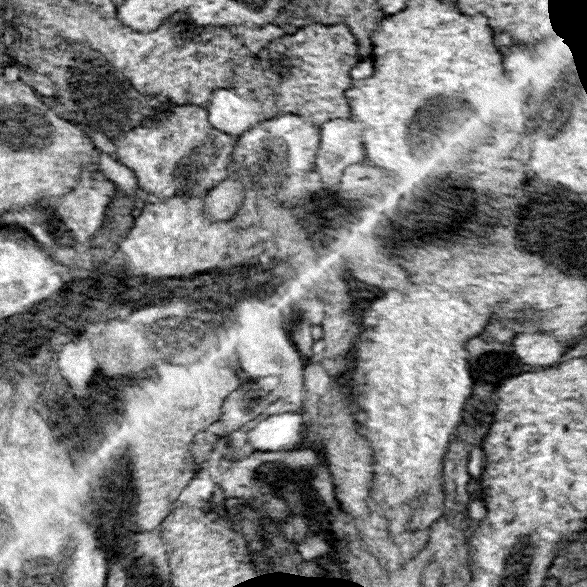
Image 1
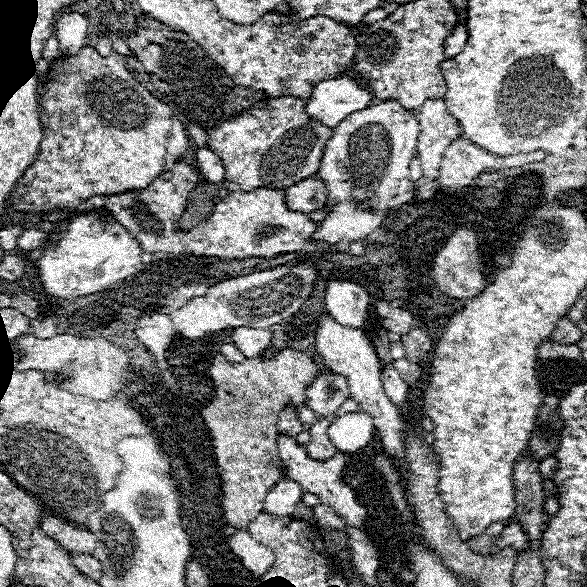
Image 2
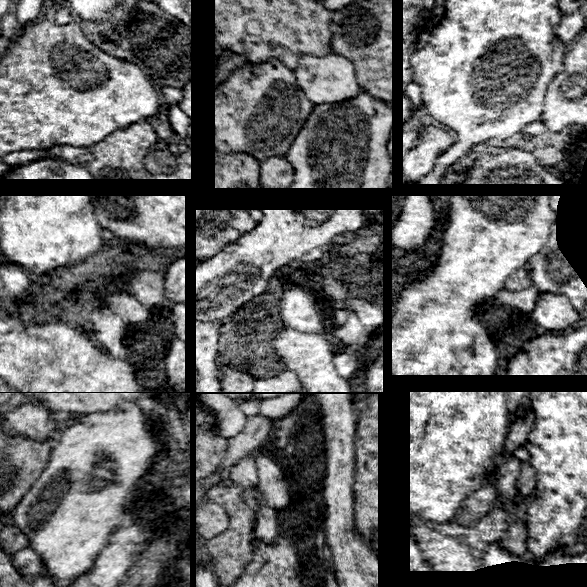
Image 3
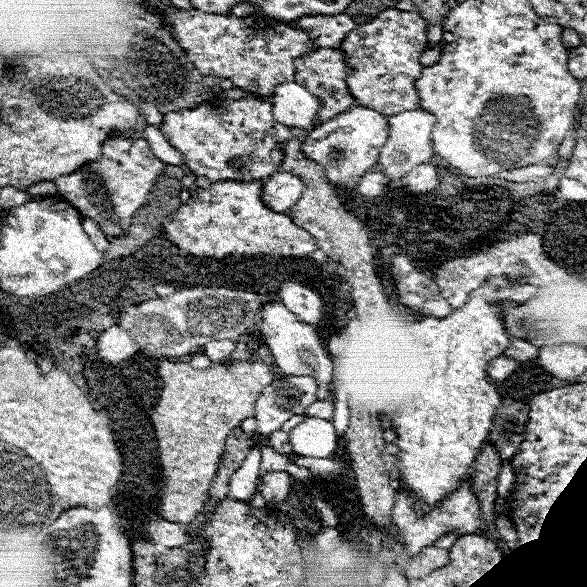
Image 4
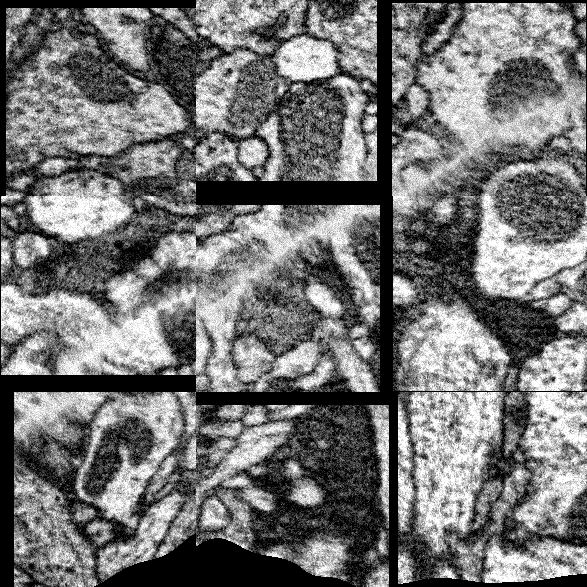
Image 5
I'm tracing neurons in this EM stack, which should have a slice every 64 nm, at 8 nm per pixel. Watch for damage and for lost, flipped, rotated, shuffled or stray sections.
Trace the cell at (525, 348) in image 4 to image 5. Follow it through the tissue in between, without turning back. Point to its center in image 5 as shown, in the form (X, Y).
(549, 288)

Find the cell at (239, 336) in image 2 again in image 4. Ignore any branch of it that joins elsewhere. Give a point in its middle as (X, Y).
(218, 350)

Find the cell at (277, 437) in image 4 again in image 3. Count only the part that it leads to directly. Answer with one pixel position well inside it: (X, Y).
(257, 430)

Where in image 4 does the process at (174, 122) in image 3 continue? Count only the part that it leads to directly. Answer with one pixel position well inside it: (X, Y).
(161, 147)

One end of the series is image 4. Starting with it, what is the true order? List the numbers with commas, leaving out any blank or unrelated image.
4, 1, 2, 3, 5

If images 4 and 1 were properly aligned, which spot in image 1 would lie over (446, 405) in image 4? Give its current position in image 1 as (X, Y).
(418, 383)

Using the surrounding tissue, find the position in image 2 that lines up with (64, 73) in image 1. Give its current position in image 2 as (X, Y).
(156, 50)

